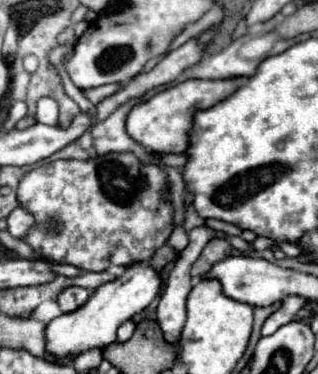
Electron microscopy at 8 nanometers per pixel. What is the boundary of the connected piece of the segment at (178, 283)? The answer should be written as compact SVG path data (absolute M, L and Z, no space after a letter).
M197 227L197 229L193 229L193 231L189 233L189 245L177 255L175 265L173 265L173 269L169 271L169 277L167 277L167 281L165 281L165 289L163 289L163 293L161 293L159 307L157 307L157 323L159 323L163 335L165 335L165 339L167 339L169 343L177 343L177 341L179 341L181 329L183 329L183 325L185 325L185 301L187 301L187 295L189 295L189 291L191 291L191 277L189 277L191 265L195 263L195 259L197 259L199 253L203 251L205 243L207 243L209 239L217 237L217 235L219 235L219 237L225 237L225 239L227 239L233 247L237 247L239 251L247 251L251 245L253 245L257 251L275 245L275 241L265 239L265 237L257 237L253 243L247 243L247 241L241 239L241 237L229 237L229 235L223 235L223 233L215 233L215 231L207 229L207 227Z

